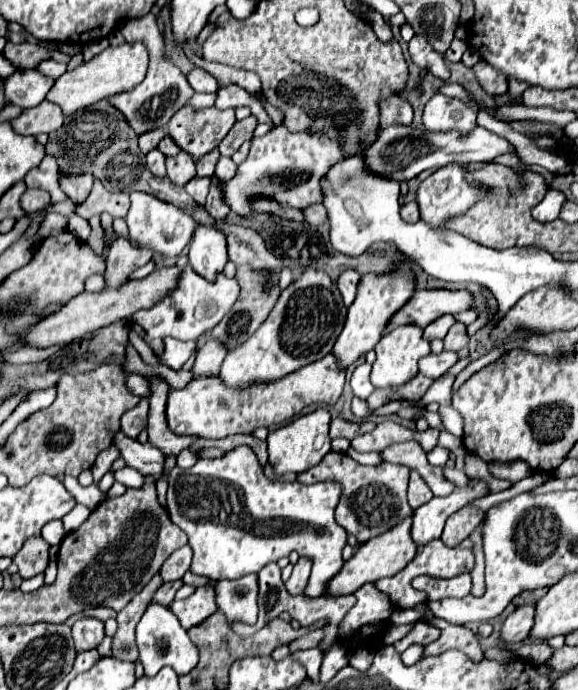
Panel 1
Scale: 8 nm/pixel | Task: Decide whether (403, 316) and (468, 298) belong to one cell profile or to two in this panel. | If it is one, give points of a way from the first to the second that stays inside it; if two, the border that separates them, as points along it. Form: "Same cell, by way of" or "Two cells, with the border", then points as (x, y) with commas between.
Same cell, by way of (418, 315)

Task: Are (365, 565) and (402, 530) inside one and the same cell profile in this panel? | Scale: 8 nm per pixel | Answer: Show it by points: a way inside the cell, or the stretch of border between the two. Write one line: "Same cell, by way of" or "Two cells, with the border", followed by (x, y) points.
Same cell, by way of (383, 546)

